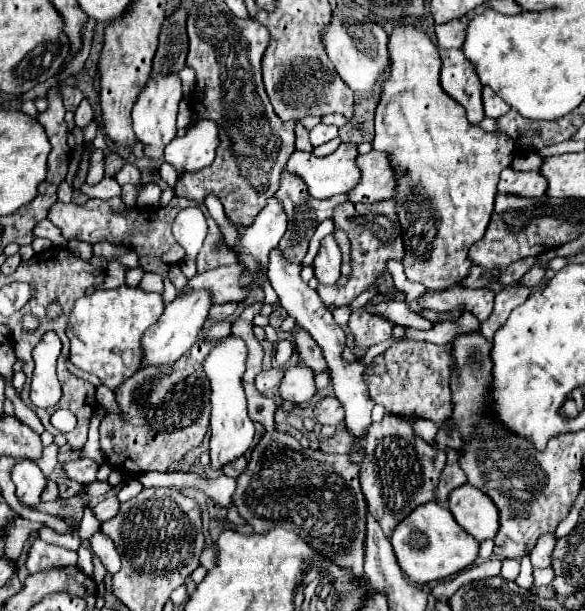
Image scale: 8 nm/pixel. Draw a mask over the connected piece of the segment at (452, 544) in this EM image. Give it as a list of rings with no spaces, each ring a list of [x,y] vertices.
[[[436,501],[420,505],[418,509],[414,509],[414,513],[410,513],[410,517],[406,517],[406,521],[398,523],[394,533],[390,535],[390,543],[394,547],[402,573],[412,583],[420,585],[460,573],[474,563],[480,547],[480,543],[454,521],[452,513]]]

